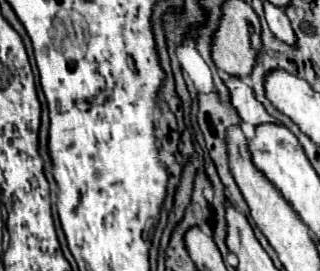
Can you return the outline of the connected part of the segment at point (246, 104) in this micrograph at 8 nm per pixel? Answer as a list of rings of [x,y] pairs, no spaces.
[[[230,76],[226,80],[226,86],[230,90],[230,96],[232,96],[232,106],[238,110],[240,118],[252,126],[260,126],[260,124],[280,124],[276,118],[272,118],[266,108],[262,106],[262,102],[258,102],[254,98],[254,90],[252,86],[244,80],[238,80],[234,76]]]

